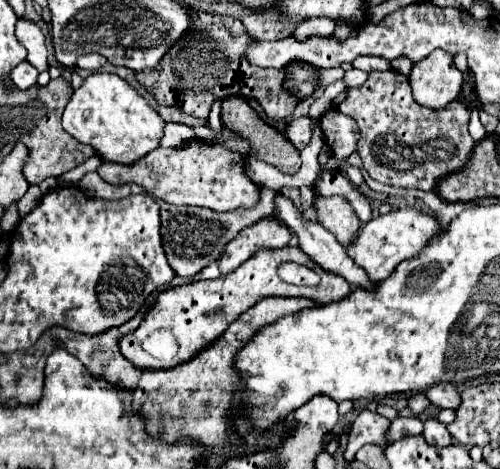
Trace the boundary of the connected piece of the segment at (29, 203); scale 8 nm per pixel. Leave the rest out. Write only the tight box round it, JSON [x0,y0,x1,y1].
[17,186,41,216]

